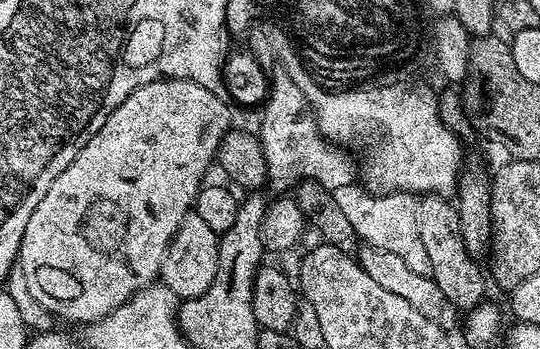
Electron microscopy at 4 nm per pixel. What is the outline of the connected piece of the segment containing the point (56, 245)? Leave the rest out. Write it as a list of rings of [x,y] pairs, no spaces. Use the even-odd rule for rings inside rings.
[[[162,78],[139,86],[139,90],[131,93],[109,115],[107,122],[103,122],[103,126],[91,138],[91,142],[87,142],[87,146],[83,146],[83,150],[79,150],[79,154],[71,162],[71,166],[67,166],[67,170],[63,170],[63,174],[59,174],[59,178],[55,178],[55,182],[51,182],[51,190],[47,190],[47,194],[43,194],[43,202],[39,202],[39,206],[35,206],[35,214],[31,214],[31,219],[27,222],[27,230],[23,230],[19,263],[27,276],[31,296],[39,302],[39,306],[47,309],[54,317],[62,316],[65,320],[81,320],[80,322],[101,320],[112,314],[116,308],[127,303],[135,293],[152,285],[160,277],[165,251],[173,241],[173,236],[179,230],[183,218],[194,211],[199,190],[207,180],[205,171],[211,166],[214,167],[221,140],[225,137],[225,133],[230,131],[228,107],[230,108],[230,105],[222,97],[211,94],[211,90],[203,90],[203,86],[199,86],[195,82]]]

